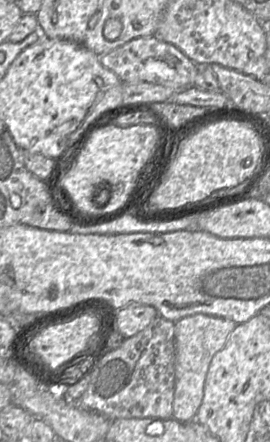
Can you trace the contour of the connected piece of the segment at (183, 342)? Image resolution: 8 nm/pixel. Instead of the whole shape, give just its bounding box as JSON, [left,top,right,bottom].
[173,314,236,423]

